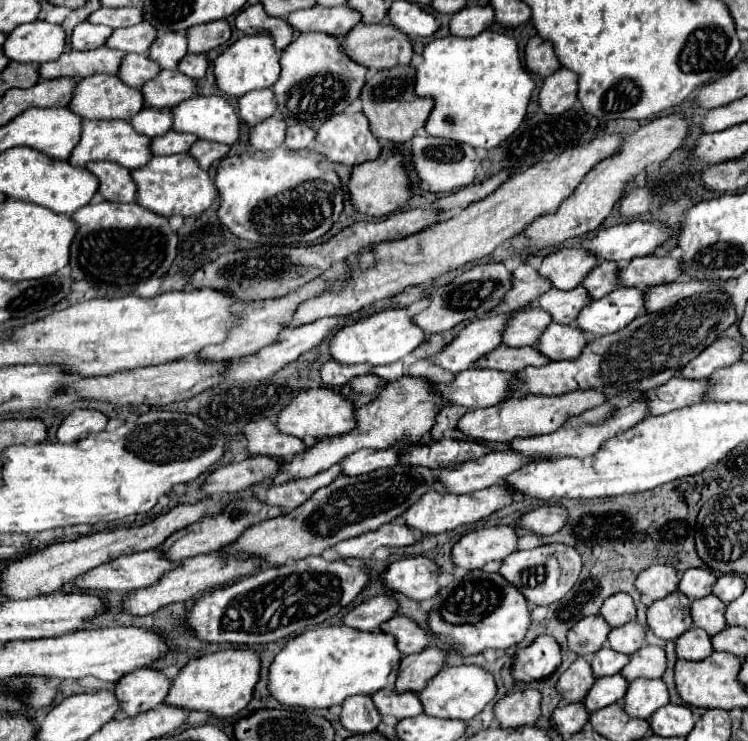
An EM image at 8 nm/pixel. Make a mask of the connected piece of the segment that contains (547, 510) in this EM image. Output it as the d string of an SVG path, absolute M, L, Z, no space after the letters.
M545 505L535 511L529 511L521 517L521 527L537 535L553 535L561 531L567 523L567 509L561 505Z

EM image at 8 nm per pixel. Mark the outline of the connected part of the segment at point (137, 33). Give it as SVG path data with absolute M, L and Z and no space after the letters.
M139 23L133 27L115 29L107 45L123 53L147 53L155 37L157 37L157 29L151 23Z

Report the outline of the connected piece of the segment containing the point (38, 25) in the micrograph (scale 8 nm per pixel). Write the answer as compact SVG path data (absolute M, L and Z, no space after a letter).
M31 21L13 29L3 45L11 61L45 63L57 59L65 51L67 35L61 25L49 21Z

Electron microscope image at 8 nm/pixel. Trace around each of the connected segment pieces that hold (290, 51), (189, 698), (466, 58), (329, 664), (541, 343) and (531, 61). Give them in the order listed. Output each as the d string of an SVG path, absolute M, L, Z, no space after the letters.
M301 33L281 53L281 77L271 89L283 117L295 117L295 121L327 121L329 117L343 113L359 97L365 75L367 67L345 55L337 37L327 33Z
M229 649L203 655L195 661L189 661L173 679L167 703L185 707L189 711L209 711L217 717L231 717L245 709L253 699L253 691L259 681L259 671L259 653L251 649Z
M491 29L479 33L477 37L469 37L469 39L449 35L445 39L433 39L425 47L423 59L425 61L417 69L415 93L435 99L435 107L425 125L425 131L429 135L461 141L461 143L473 145L475 149L493 149L519 129L519 125L525 119L527 105L535 89L535 81L531 73L525 71L521 57L519 57L517 41L513 37L491 31Z
M329 625L309 629L287 641L283 651L273 659L269 669L269 693L283 705L303 707L303 709L321 709L331 705L341 705L347 697L353 695L373 695L379 689L393 687L397 679L397 667L401 663L401 653L393 635L383 631L359 631L347 625Z
M549 323L535 347L551 361L557 361L557 359L575 359L585 347L585 343L587 343L585 333L577 333L577 329L573 329L571 325Z
M539 35L529 39L529 43L525 47L525 63L531 73L537 73L541 77L549 77L551 73L555 73L561 67L559 59L553 51L553 43L549 43L547 39L541 39Z

